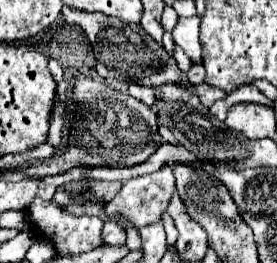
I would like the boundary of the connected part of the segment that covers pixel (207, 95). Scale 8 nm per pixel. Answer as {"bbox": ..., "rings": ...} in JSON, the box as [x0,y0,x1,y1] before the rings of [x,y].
{"bbox":[195,84,227,108],"rings":[[[199,84],[199,86],[195,86],[195,88],[197,88],[197,94],[199,94],[201,102],[207,104],[207,108],[213,106],[213,102],[223,100],[223,98],[227,96],[227,92],[219,90],[219,88],[213,88],[213,86],[209,86],[209,84]]]}

